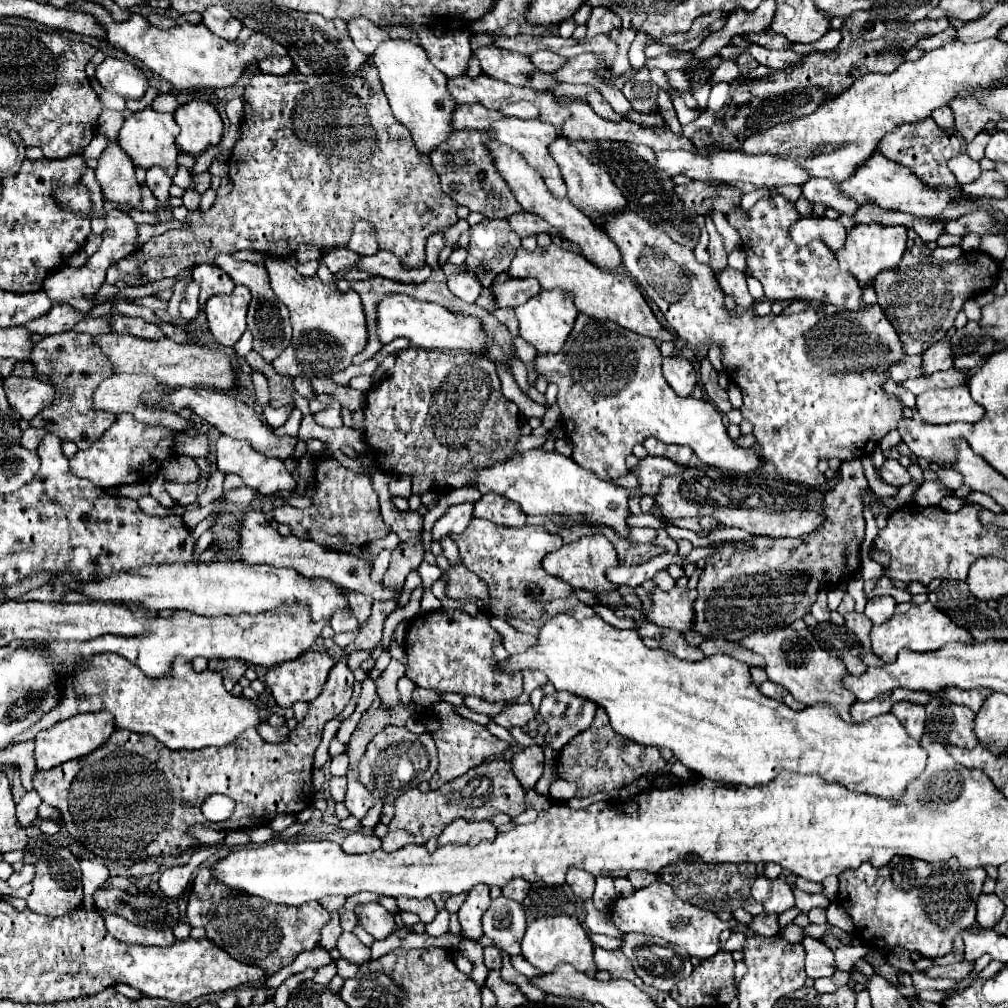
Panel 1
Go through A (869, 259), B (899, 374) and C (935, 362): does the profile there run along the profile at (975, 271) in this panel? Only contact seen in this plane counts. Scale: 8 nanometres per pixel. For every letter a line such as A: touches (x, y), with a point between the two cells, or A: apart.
A: touches (889, 268)
B: touches (913, 354)
C: touches (933, 344)

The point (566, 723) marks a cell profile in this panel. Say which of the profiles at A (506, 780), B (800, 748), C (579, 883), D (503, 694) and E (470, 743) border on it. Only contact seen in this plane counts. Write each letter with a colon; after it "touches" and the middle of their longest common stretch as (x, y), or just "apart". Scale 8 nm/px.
A: apart
B: touches (579, 696)
C: apart
D: apart
E: apart

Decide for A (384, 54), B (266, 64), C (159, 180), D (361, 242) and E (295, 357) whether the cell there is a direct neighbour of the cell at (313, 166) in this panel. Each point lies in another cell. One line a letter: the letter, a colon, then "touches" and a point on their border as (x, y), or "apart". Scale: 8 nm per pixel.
A: touches (393, 113)
B: touches (278, 73)
C: apart
D: touches (374, 231)
E: touches (276, 257)

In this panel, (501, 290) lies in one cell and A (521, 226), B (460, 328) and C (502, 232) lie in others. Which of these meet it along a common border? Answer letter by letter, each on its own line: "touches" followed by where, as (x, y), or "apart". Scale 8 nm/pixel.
A: apart
B: apart
C: touches (496, 280)

